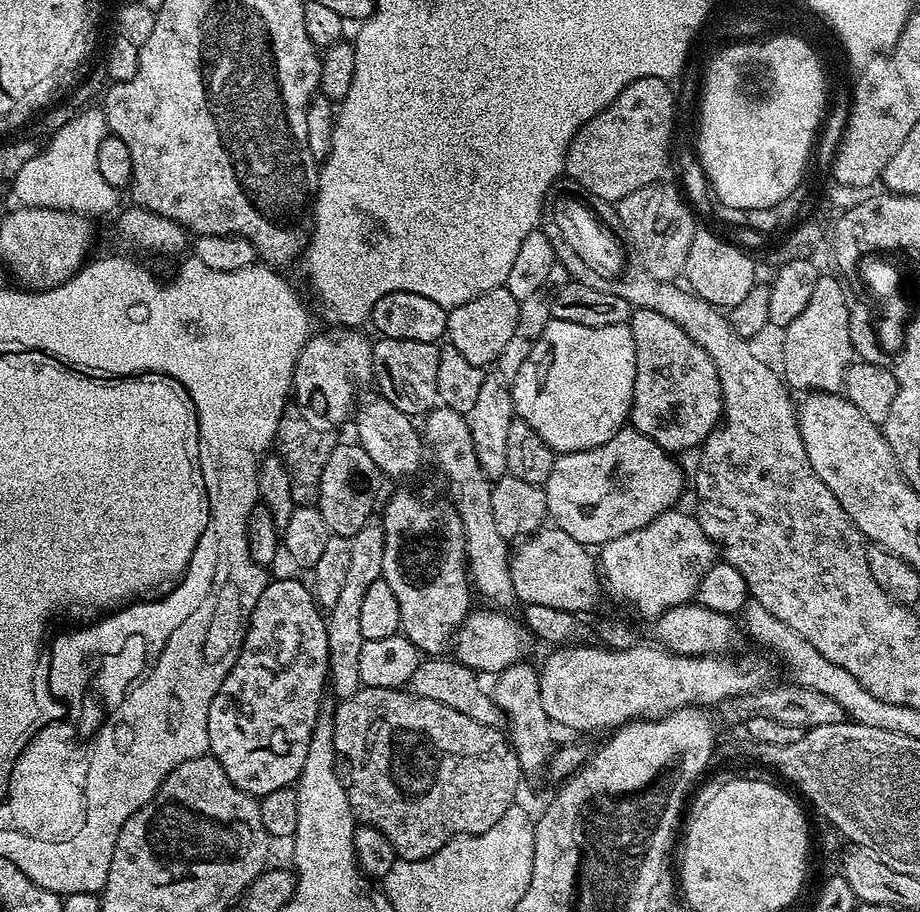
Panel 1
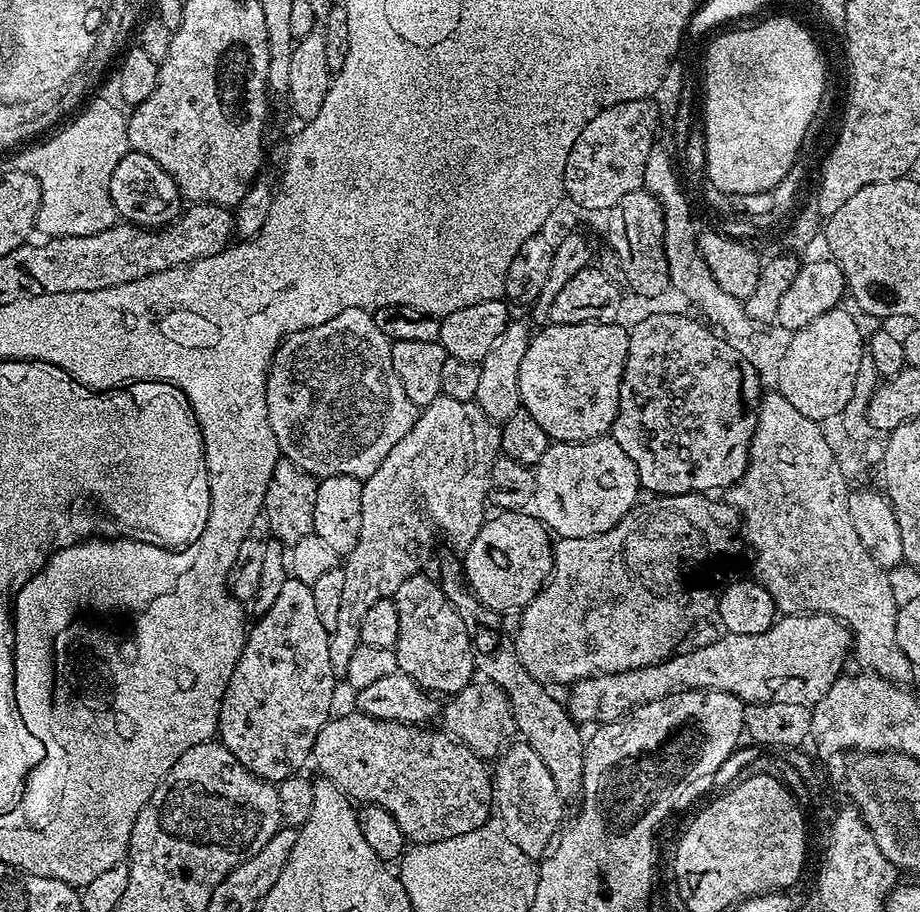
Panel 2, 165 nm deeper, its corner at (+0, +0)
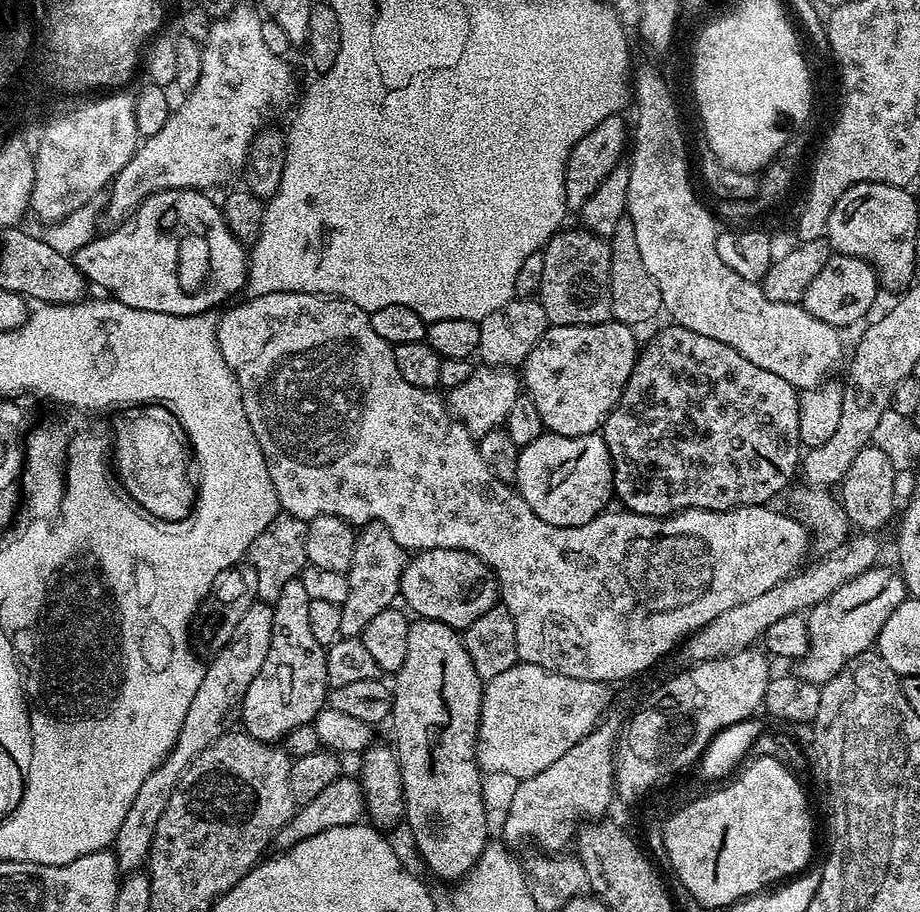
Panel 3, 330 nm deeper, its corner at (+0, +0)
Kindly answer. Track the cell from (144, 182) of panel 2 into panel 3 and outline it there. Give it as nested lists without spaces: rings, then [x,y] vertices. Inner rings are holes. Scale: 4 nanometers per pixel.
[[[167,188],[161,192],[150,194],[143,200],[138,207],[132,209],[130,215],[119,221],[115,225],[113,232],[108,232],[97,235],[84,248],[79,248],[73,254],[72,261],[78,266],[78,270],[83,274],[84,279],[88,281],[89,285],[100,288],[105,288],[105,293],[110,294],[111,299],[122,302],[126,306],[134,306],[136,310],[154,310],[160,314],[174,314],[175,316],[203,316],[209,313],[212,309],[219,309],[225,302],[231,301],[239,288],[243,289],[248,283],[248,258],[249,253],[246,251],[245,245],[241,244],[237,236],[232,233],[230,226],[226,226],[224,221],[224,213],[221,205],[216,204],[211,200],[209,193],[204,190],[197,190],[194,188]]]

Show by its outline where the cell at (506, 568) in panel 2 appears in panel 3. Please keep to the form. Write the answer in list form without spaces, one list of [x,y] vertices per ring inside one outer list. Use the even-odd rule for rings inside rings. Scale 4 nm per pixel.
[[[426,548],[407,561],[400,578],[399,595],[419,619],[437,620],[451,628],[465,630],[498,604],[500,585],[482,558],[453,548]]]

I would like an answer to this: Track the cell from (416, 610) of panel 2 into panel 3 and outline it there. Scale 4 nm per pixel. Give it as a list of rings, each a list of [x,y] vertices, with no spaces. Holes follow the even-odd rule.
[[[413,619],[406,645],[406,662],[395,673],[390,725],[396,731],[394,747],[404,783],[404,820],[424,864],[440,880],[459,882],[488,847],[488,808],[484,805],[484,780],[476,760],[476,739],[484,697],[482,680],[457,629],[437,620]]]

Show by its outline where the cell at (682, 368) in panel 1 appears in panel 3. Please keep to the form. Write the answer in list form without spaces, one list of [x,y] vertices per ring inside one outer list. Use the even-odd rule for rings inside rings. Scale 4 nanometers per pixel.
[[[679,326],[671,327],[662,329],[645,348],[643,345],[639,349],[636,365],[622,390],[620,400],[602,425],[602,435],[612,459],[612,491],[615,499],[620,499],[627,511],[643,516],[671,516],[673,512],[687,508],[725,512],[731,508],[744,508],[747,504],[767,505],[784,487],[787,489],[793,483],[792,475],[795,472],[797,475],[802,464],[802,445],[798,434],[800,392],[793,384],[786,382],[786,378],[778,378],[778,374],[770,374],[770,370],[762,370],[762,366],[754,366],[754,362],[742,358],[738,350],[722,342],[714,342],[714,338],[706,338],[706,334],[694,334],[694,330]]]

